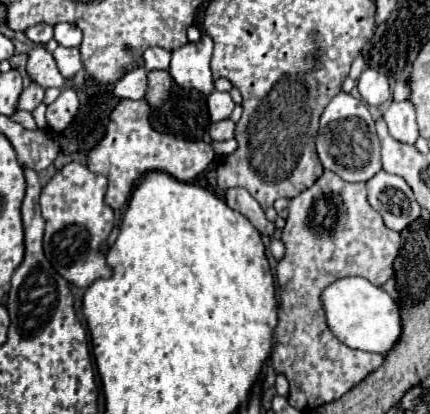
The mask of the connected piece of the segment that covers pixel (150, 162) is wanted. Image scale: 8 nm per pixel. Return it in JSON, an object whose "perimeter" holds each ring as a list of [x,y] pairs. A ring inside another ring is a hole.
{"perimeter":[[[122,100],[110,114],[106,136],[88,154],[88,170],[104,174],[108,178],[106,204],[114,210],[122,210],[128,204],[134,184],[146,172],[166,172],[176,180],[190,182],[214,160],[214,150],[204,141],[184,140],[156,132],[148,122],[146,100]]]}

